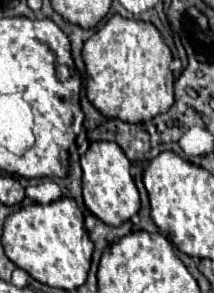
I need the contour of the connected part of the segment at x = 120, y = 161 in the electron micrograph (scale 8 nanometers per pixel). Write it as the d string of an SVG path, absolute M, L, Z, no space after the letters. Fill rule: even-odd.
M95 141L81 157L83 201L87 209L107 225L119 227L139 211L139 191L131 177L131 163L123 149L113 141Z

